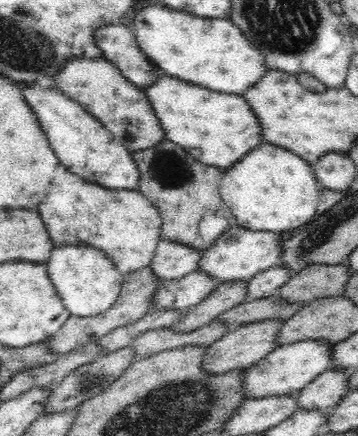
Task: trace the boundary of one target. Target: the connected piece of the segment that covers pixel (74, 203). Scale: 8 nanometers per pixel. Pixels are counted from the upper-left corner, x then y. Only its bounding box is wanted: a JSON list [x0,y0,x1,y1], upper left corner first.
[39,166,162,275]

